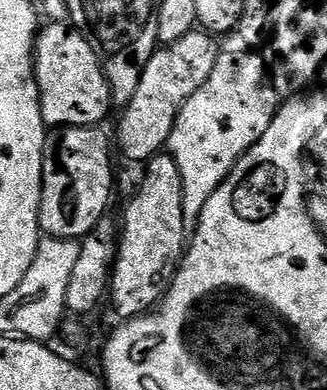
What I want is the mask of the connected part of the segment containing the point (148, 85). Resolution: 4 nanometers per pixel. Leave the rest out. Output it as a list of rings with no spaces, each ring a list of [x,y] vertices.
[[[196,29],[190,31],[185,37],[181,37],[181,41],[173,41],[162,49],[156,50],[149,65],[145,65],[145,73],[141,73],[141,85],[137,85],[137,93],[133,93],[133,101],[129,101],[127,106],[122,108],[120,115],[123,116],[119,119],[118,154],[120,151],[125,158],[143,165],[166,148],[177,113],[183,108],[185,101],[189,101],[189,97],[193,97],[193,93],[197,93],[197,89],[201,89],[201,85],[209,81],[209,73],[213,71],[213,65],[217,65],[221,48],[215,43],[218,43],[216,36],[209,35],[202,29]]]

